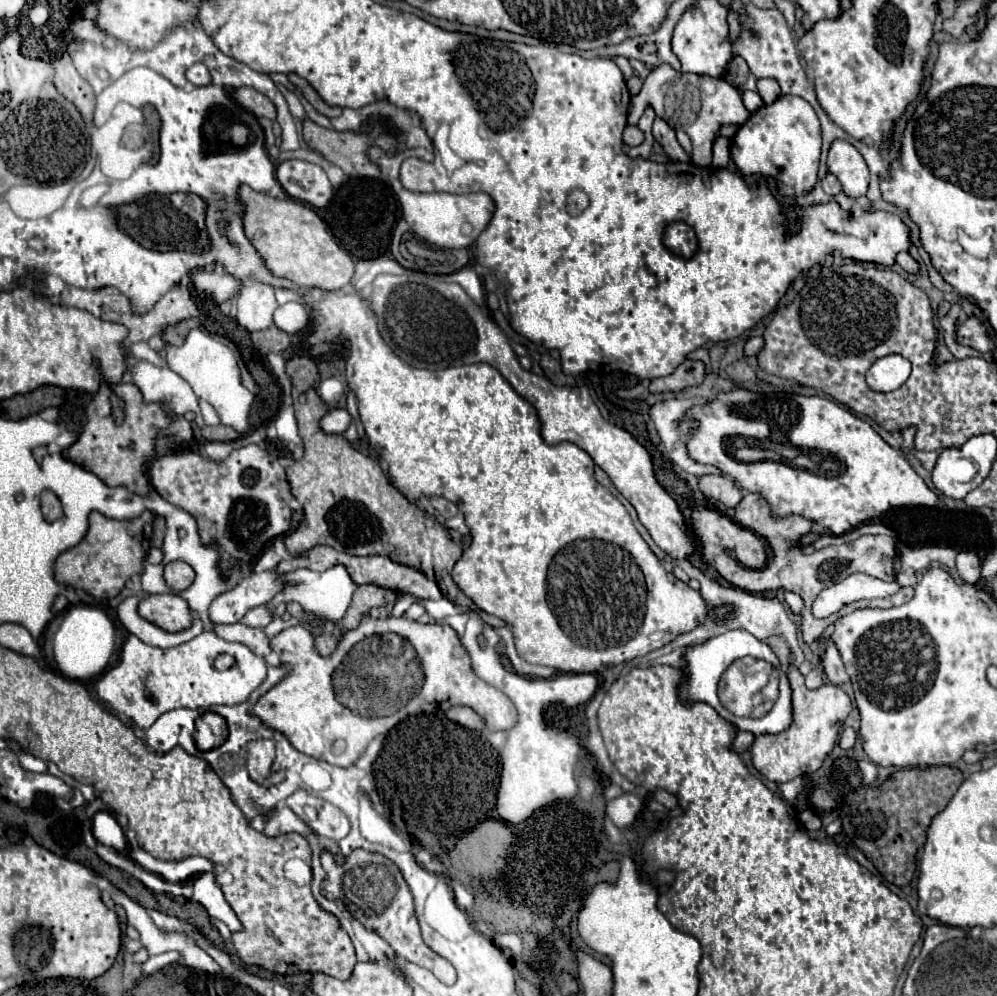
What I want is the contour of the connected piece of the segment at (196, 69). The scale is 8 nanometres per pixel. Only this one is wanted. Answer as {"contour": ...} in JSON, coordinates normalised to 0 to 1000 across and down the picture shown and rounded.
{"contour":[[[197,63],[193,65],[189,71],[187,71],[187,79],[193,83],[193,85],[211,85],[211,71],[203,65],[203,63]]]}

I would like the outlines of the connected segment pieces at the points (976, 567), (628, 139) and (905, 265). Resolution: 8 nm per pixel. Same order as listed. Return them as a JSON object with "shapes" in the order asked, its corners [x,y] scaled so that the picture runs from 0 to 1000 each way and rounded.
{"shapes":[[[[963,553],[959,569],[969,585],[979,585],[983,581],[983,559],[979,557],[979,553]]],[[[628,126],[628,130],[626,130],[626,144],[642,146],[644,142],[646,142],[646,134],[638,126]]],[[[909,252],[901,254],[899,264],[901,264],[907,272],[911,272],[911,274],[915,274],[915,276],[921,276],[921,274],[923,274],[923,266],[921,266],[921,262],[919,262],[913,254],[909,254]]]]}

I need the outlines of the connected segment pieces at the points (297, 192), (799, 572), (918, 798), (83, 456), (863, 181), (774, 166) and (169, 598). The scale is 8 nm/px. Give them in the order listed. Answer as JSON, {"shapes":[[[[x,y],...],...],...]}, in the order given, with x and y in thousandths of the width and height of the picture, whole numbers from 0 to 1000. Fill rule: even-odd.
{"shapes":[[[[283,162],[277,168],[277,180],[285,188],[285,192],[305,204],[311,204],[313,208],[327,208],[333,198],[333,186],[323,172],[321,166],[309,164],[309,162]]],[[[746,495],[744,503],[738,507],[736,523],[748,531],[754,531],[760,535],[768,545],[770,551],[774,553],[774,561],[770,561],[768,569],[762,569],[758,573],[750,569],[742,569],[738,561],[730,561],[728,569],[716,569],[728,583],[732,583],[736,589],[742,589],[746,593],[772,593],[772,591],[786,591],[786,593],[796,593],[804,599],[806,603],[806,615],[804,615],[804,640],[808,646],[818,644],[824,634],[835,626],[830,621],[818,621],[814,617],[814,603],[816,599],[830,587],[845,583],[853,575],[867,573],[871,577],[883,579],[887,583],[897,583],[897,557],[899,557],[899,543],[893,537],[867,537],[861,539],[855,545],[847,547],[832,547],[824,549],[822,553],[816,553],[812,557],[804,555],[800,549],[802,540],[813,533],[814,524],[800,517],[790,517],[790,521],[774,521],[774,513],[766,501],[758,495]]],[[[959,770],[937,772],[903,772],[895,776],[883,790],[863,790],[847,798],[843,822],[855,846],[879,868],[885,881],[907,891],[915,885],[919,872],[919,856],[929,846],[929,834],[935,822],[947,814],[967,780]]],[[[102,383],[100,391],[94,395],[90,407],[86,409],[86,425],[78,435],[78,441],[68,451],[64,451],[64,459],[80,467],[82,471],[92,473],[108,489],[122,487],[136,497],[148,497],[152,491],[148,481],[148,471],[150,471],[150,463],[156,459],[158,433],[169,431],[173,423],[175,421],[166,413],[164,405],[144,405],[134,385],[108,387],[106,383]],[[112,395],[124,401],[126,421],[122,427],[114,427],[112,423],[112,409],[110,409]]],[[[839,140],[830,152],[828,166],[830,172],[841,178],[841,182],[845,184],[845,192],[851,198],[863,198],[869,194],[873,174],[867,164],[867,158],[855,144]]],[[[782,95],[776,103],[766,105],[758,113],[754,113],[752,119],[741,128],[740,134],[732,144],[732,154],[744,176],[776,178],[780,180],[780,188],[786,196],[798,198],[812,192],[818,186],[822,148],[822,121],[812,103],[796,95]],[[778,126],[790,128],[780,130]]],[[[177,595],[144,599],[138,607],[138,615],[164,634],[183,634],[193,628],[189,605]]]]}

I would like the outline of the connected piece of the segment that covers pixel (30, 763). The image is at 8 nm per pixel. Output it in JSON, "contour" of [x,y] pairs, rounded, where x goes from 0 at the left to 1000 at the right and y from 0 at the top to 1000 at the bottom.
{"contour":[[[20,756],[20,758],[18,758],[18,764],[20,764],[20,768],[22,768],[24,772],[28,772],[28,774],[36,774],[36,776],[44,776],[44,774],[46,774],[46,766],[44,766],[42,762],[30,758],[30,756]]]}

